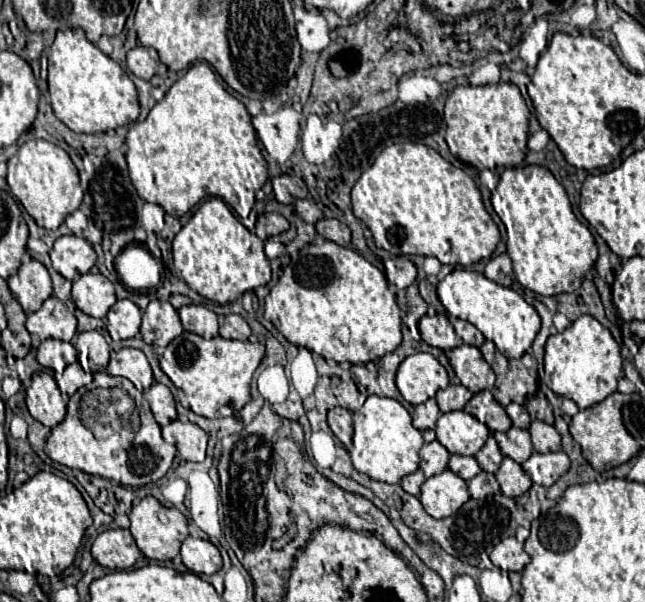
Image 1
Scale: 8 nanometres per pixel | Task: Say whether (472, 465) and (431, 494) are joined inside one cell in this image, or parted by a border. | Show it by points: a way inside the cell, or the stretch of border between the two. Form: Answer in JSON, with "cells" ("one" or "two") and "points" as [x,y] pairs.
{"cells":"two","points":[[448,468],[450,469],[450,471],[453,471],[456,475],[458,475],[458,477],[462,477],[462,479],[465,479],[467,482]]}

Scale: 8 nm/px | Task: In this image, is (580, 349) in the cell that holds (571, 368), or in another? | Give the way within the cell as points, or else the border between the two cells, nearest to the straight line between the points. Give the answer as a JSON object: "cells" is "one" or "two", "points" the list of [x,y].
{"cells":"one","points":[[581,361]]}

